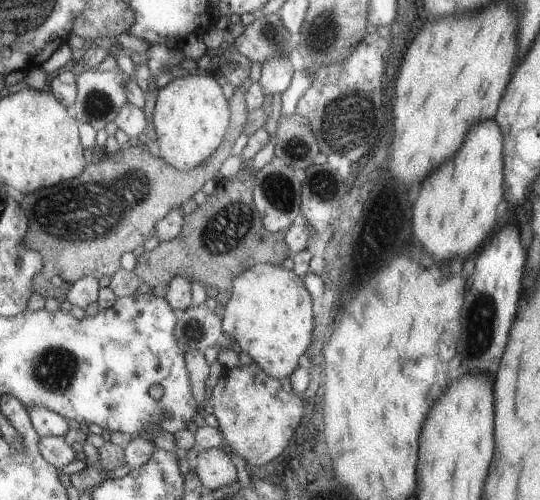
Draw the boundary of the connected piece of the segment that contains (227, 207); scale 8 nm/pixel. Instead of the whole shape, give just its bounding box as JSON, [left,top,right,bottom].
[134,159,293,300]

